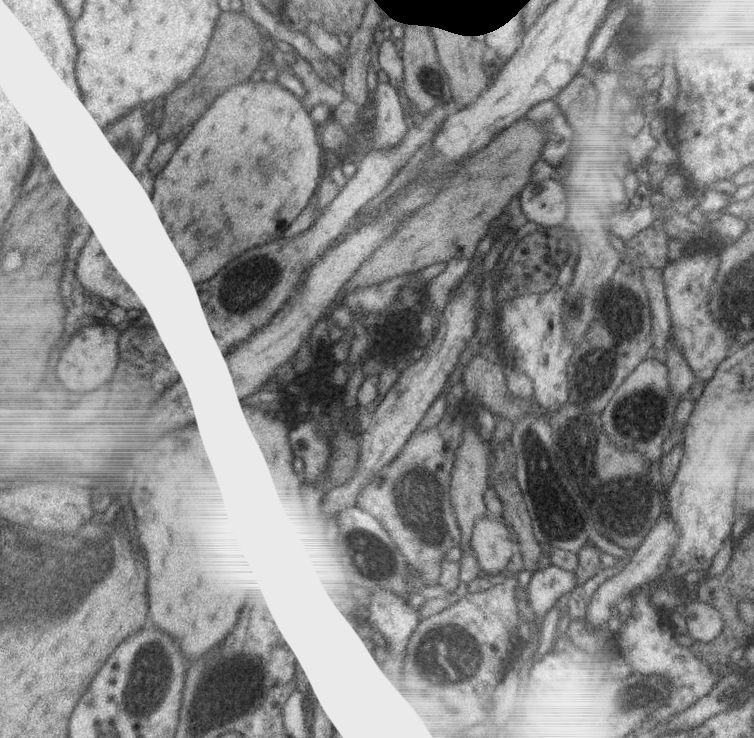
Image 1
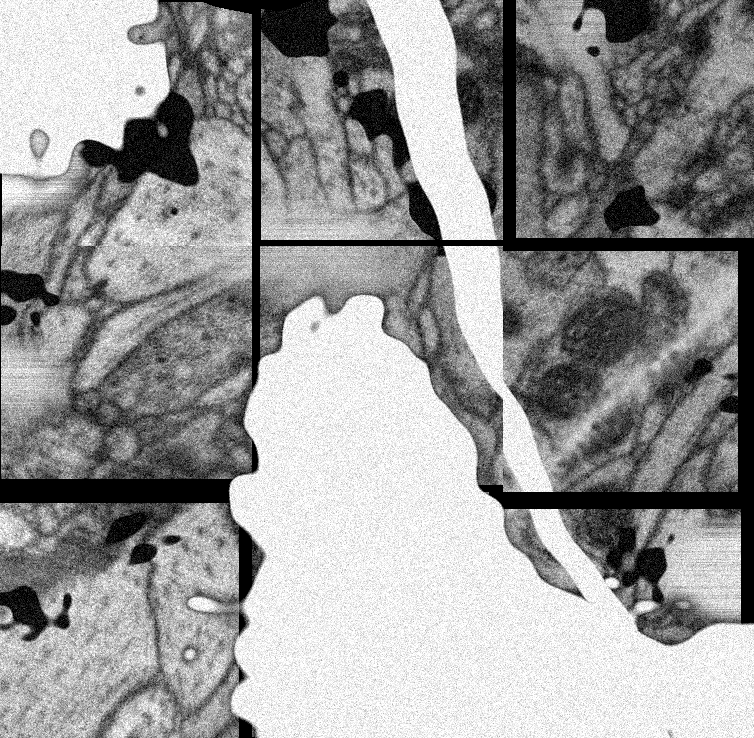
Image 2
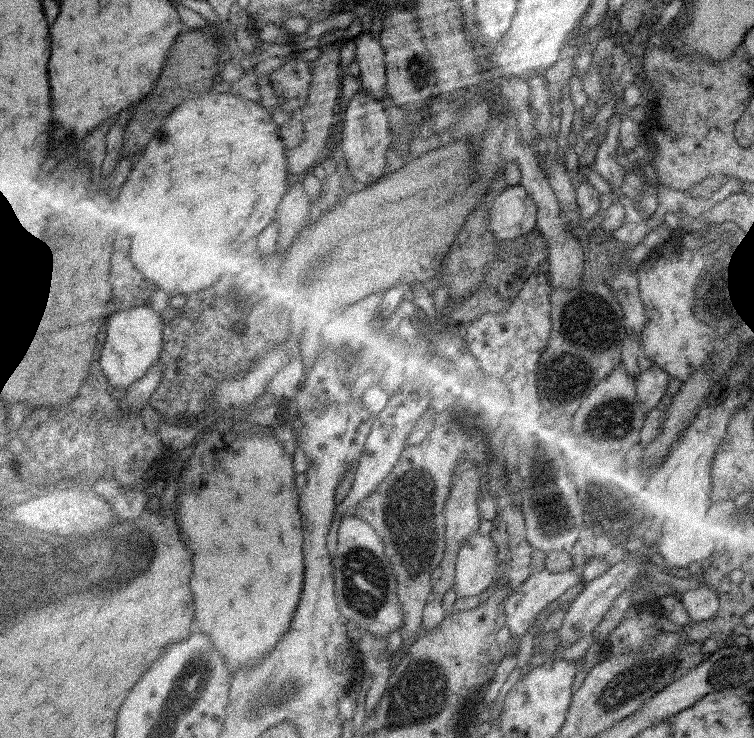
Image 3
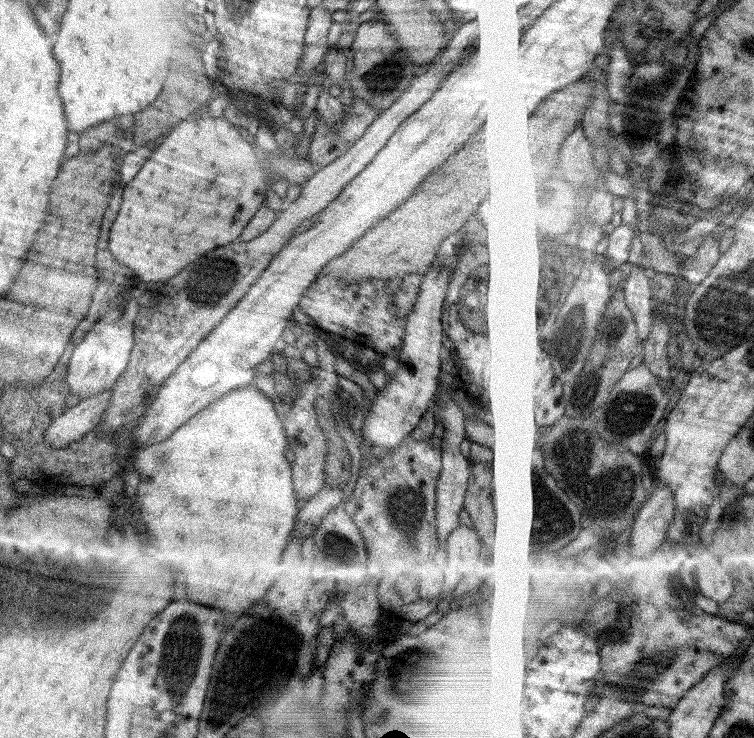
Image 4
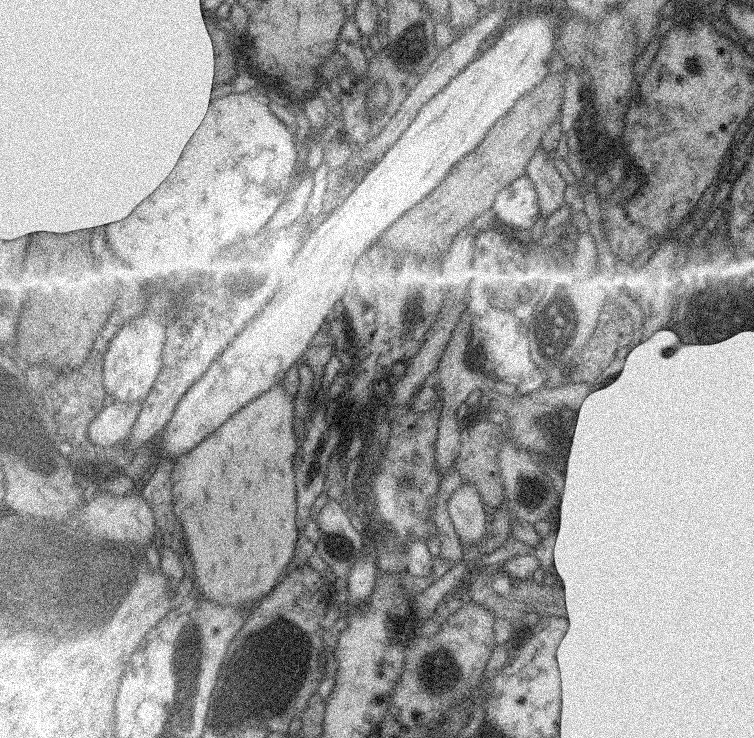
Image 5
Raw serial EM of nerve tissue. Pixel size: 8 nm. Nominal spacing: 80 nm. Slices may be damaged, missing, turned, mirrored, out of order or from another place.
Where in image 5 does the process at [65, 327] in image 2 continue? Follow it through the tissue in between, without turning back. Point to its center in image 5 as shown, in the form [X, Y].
[135, 357]

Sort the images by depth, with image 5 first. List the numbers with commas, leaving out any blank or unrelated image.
5, 4, 1, 3, 2

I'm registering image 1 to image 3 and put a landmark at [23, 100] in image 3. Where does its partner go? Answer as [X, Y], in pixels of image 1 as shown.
[1, 125]

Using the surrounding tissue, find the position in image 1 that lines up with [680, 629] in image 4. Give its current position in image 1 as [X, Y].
[664, 664]

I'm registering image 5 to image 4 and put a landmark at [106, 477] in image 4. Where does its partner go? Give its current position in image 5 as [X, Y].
[148, 475]

